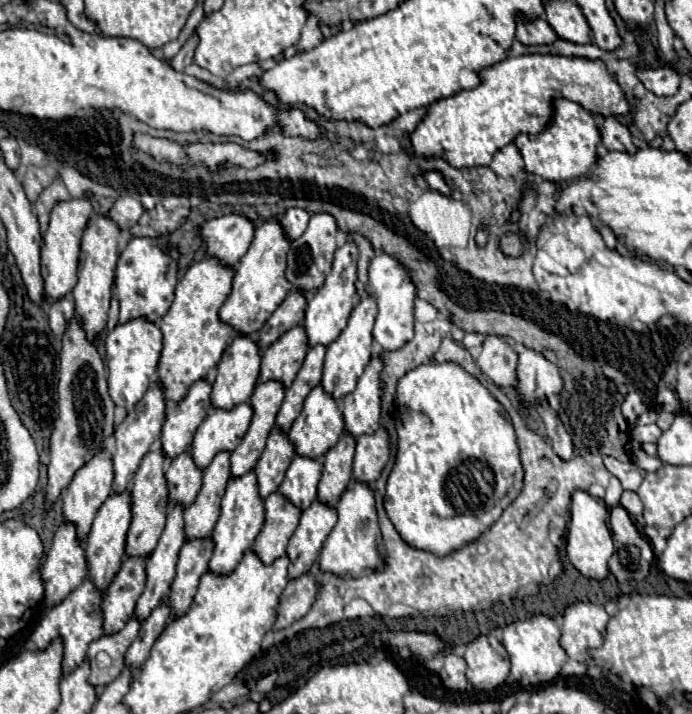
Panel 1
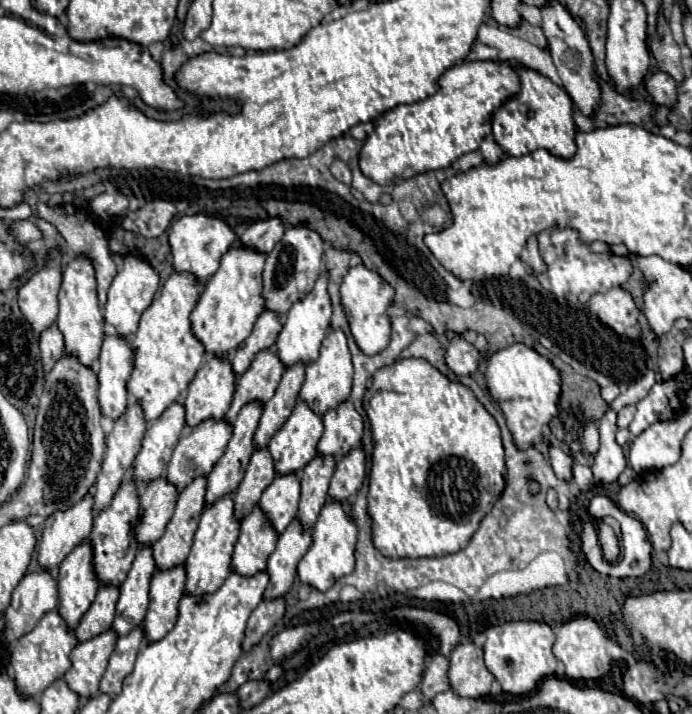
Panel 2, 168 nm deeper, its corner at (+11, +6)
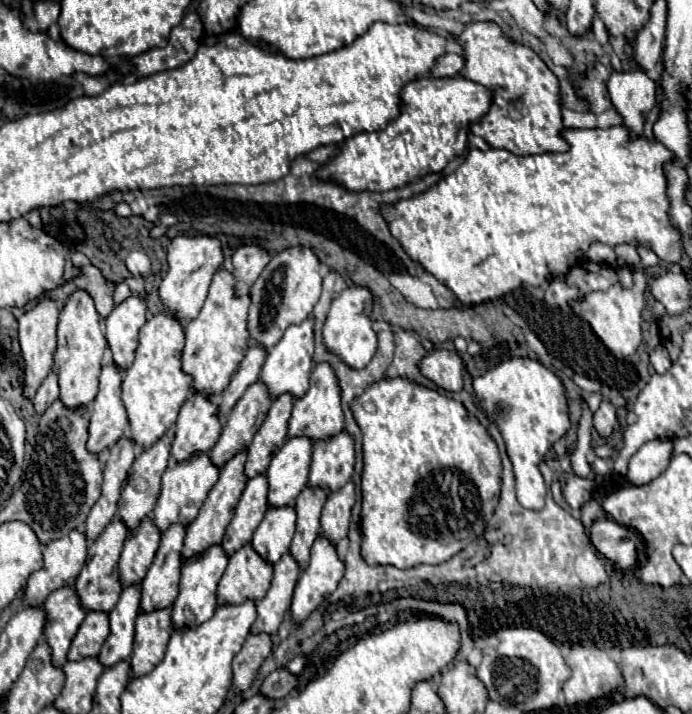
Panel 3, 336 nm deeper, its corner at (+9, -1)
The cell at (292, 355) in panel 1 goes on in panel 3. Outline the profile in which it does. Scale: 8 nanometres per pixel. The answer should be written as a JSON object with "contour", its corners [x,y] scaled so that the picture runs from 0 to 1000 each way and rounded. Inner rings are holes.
{"contour":[[[374,534],[366,536],[331,578],[316,618],[302,632],[305,648],[311,654],[319,657],[342,634],[357,632],[357,626],[366,618],[366,609],[383,590],[389,570],[392,570],[392,556],[386,553],[386,545]]]}

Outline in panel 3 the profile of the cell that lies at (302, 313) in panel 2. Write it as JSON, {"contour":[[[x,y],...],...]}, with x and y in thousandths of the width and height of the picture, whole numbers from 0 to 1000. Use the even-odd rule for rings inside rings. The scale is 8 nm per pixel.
{"contour":[[[444,447],[435,455],[421,455],[409,469],[409,475],[386,494],[374,534],[386,542],[389,556],[400,559],[409,550],[418,550],[426,559],[438,556],[438,550],[444,550],[447,525],[452,514],[449,500],[452,500],[452,450]]]}

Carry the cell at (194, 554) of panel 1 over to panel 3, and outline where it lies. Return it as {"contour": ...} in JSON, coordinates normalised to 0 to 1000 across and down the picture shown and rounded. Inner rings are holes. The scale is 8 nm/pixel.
{"contour":[[[247,853],[207,859],[195,870],[195,898],[189,917],[189,943],[218,943],[224,931],[236,923],[236,909],[241,909],[241,892],[247,892]]]}

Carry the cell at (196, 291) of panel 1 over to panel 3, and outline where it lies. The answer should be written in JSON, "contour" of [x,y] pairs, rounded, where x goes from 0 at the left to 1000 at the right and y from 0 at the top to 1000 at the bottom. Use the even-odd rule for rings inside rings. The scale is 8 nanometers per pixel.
{"contour":[[[250,441],[218,444],[201,466],[201,486],[195,492],[195,506],[178,528],[178,564],[186,581],[186,615],[204,629],[215,629],[253,595],[262,567],[267,564],[276,528],[262,520],[262,492],[267,480],[267,466]]]}

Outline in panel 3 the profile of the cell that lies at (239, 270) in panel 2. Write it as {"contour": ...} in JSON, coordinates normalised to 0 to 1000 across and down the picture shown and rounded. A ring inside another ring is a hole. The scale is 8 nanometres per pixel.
{"contour":[[[314,380],[299,413],[299,422],[285,441],[285,447],[267,455],[267,489],[262,500],[262,517],[279,531],[279,542],[299,556],[314,556],[331,539],[337,520],[345,514],[360,483],[357,464],[357,436],[360,413],[340,416],[340,391],[328,380]]]}

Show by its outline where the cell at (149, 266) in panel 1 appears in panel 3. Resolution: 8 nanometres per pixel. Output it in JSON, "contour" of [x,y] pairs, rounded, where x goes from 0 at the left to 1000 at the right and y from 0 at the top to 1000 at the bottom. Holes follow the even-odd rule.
{"contour":[[[192,413],[172,424],[152,452],[152,475],[172,517],[186,517],[201,478],[201,461],[212,450],[210,413]]]}

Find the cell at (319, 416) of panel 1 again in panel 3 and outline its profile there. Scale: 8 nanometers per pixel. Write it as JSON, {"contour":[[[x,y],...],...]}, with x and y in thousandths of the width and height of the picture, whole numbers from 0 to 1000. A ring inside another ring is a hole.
{"contour":[[[421,612],[392,643],[383,662],[389,676],[389,710],[423,707],[444,679],[452,623],[444,612]]]}

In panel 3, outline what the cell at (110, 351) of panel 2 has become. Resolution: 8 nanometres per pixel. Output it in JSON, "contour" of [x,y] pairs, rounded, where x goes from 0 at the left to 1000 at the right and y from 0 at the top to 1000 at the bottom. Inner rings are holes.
{"contour":[[[166,508],[155,511],[143,528],[143,550],[137,556],[134,573],[129,576],[129,615],[126,629],[143,637],[149,629],[166,623],[184,609],[184,578],[175,562],[175,531],[178,522]]]}

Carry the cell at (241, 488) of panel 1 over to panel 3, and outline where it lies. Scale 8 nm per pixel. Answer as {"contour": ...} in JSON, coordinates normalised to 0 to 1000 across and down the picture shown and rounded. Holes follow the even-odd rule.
{"contour":[[[308,763],[293,777],[279,780],[264,789],[262,814],[259,814],[259,833],[247,850],[250,881],[259,881],[259,875],[290,875],[293,870],[305,867],[305,859],[311,859],[311,853],[314,853],[314,836],[311,836],[314,817],[328,794],[328,786],[331,786],[331,780],[319,769],[319,763]]]}

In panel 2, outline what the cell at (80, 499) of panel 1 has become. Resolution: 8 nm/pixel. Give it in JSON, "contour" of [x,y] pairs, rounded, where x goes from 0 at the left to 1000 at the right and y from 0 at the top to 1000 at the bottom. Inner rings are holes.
{"contour":[[[123,692],[117,703],[100,714],[82,714],[65,728],[62,754],[56,759],[56,790],[77,798],[94,779],[120,756],[129,754],[134,739],[134,695]]]}

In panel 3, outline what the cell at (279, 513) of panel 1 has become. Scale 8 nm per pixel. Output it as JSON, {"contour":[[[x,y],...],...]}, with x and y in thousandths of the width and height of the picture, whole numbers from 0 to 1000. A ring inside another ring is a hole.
{"contour":[[[363,763],[348,766],[331,780],[328,797],[316,814],[316,845],[334,842],[334,847],[345,847],[345,842],[380,839],[392,819],[392,803],[395,794],[380,786]]]}

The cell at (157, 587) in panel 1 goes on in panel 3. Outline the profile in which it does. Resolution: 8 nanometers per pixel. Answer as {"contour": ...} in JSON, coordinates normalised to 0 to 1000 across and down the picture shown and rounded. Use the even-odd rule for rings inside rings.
{"contour":[[[189,819],[175,828],[175,836],[163,856],[158,859],[158,884],[160,892],[155,892],[143,920],[143,929],[149,934],[160,934],[172,926],[186,926],[189,909],[192,909],[192,889],[195,889],[195,867],[201,856],[201,822]]]}

